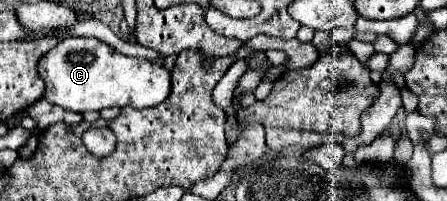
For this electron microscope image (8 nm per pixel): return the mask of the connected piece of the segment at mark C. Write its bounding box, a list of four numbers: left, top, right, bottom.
[38,38,170,112]

